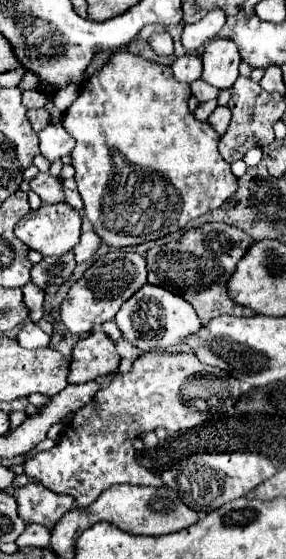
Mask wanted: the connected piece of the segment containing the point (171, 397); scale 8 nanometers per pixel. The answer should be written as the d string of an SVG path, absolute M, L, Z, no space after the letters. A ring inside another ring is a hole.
M144 353L132 363L128 373L112 373L110 385L74 413L56 445L24 463L24 475L54 493L72 495L78 507L92 505L98 495L120 483L162 487L160 477L136 463L134 453L128 455L128 451L136 451L132 441L158 427L167 429L169 435L183 433L216 415L226 415L238 399L238 379L216 367L202 365L196 355ZM146 389L150 389L150 395L146 395Z

